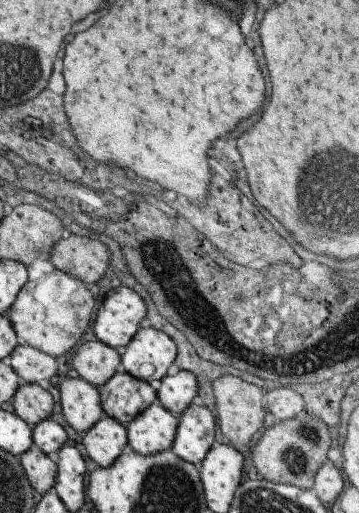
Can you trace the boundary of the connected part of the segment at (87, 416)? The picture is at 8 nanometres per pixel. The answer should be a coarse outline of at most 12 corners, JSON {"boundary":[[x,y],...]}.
{"boundary":[[66,377],[60,392],[65,419],[78,433],[104,417],[99,389]]}

